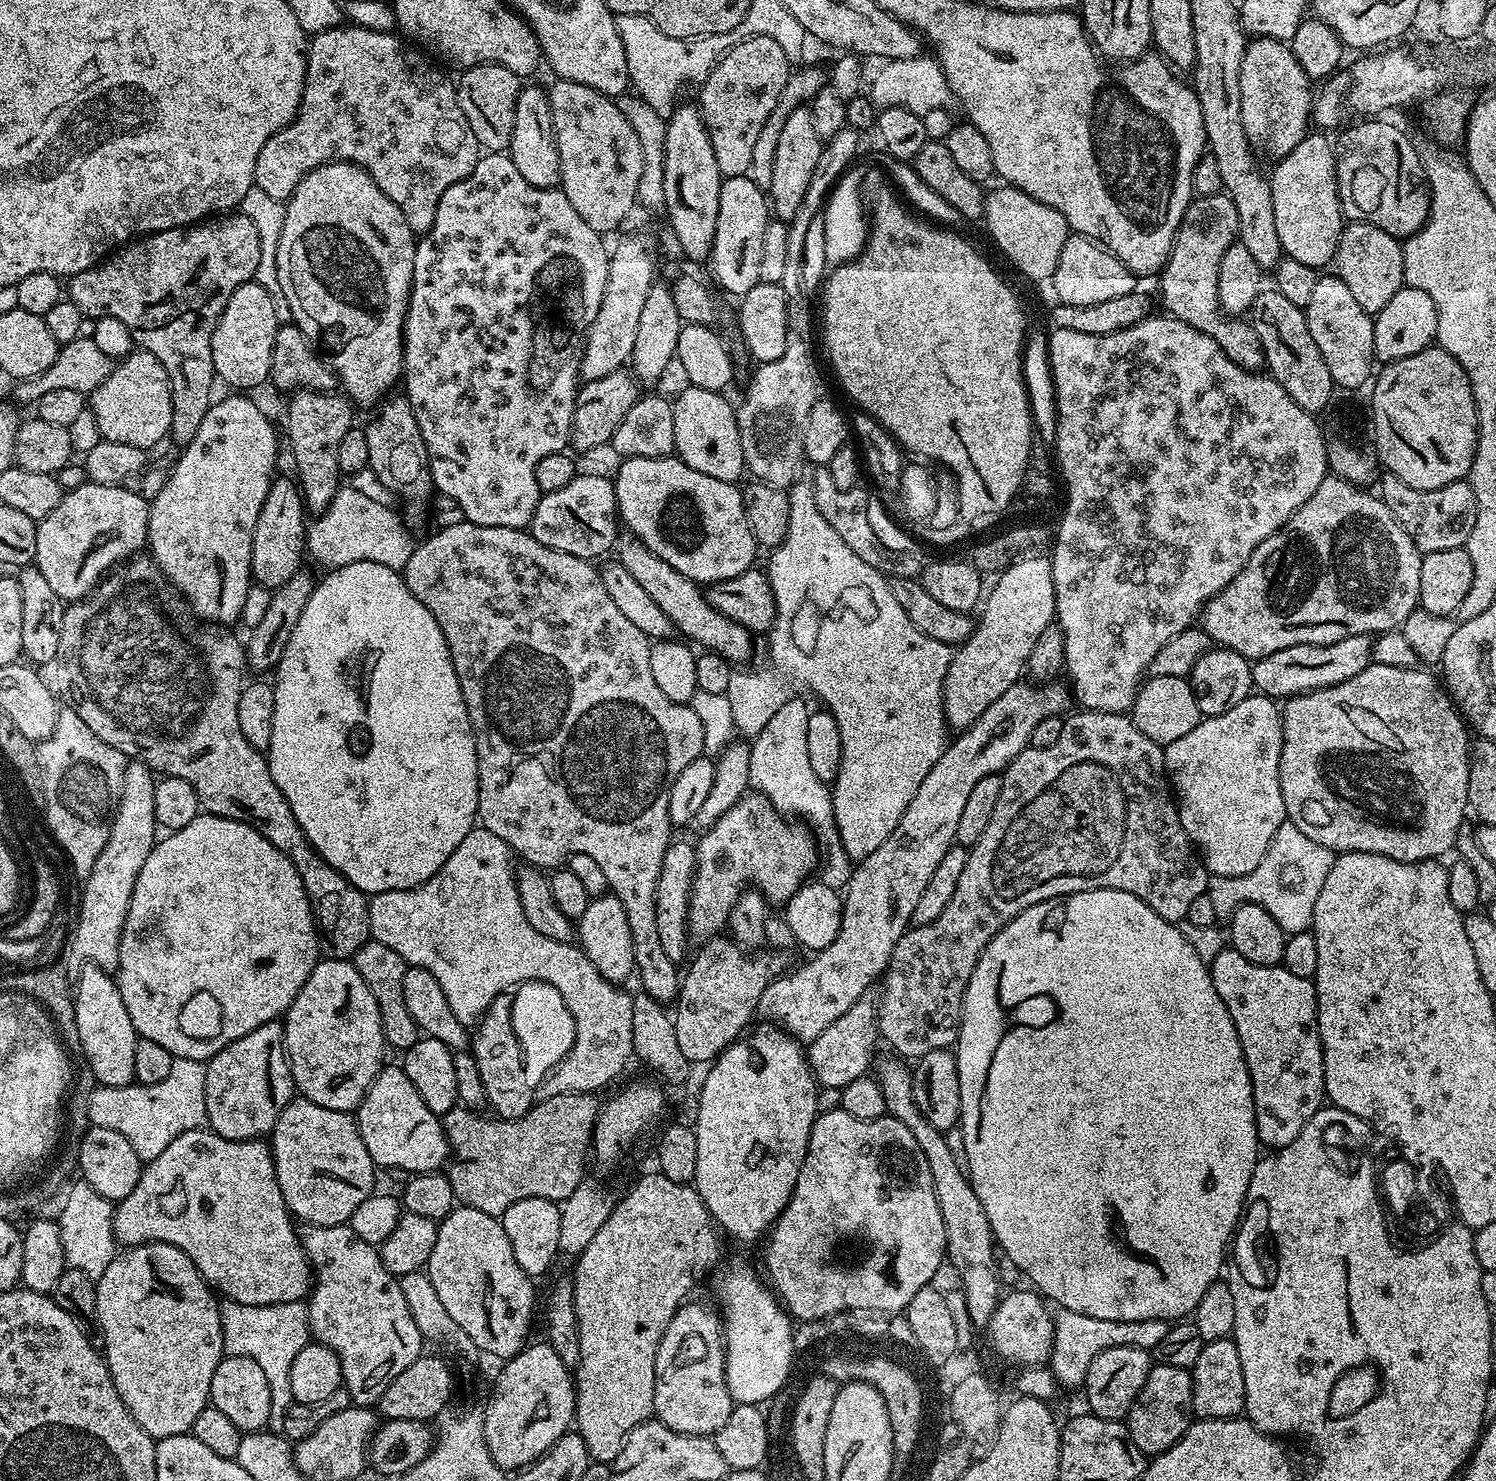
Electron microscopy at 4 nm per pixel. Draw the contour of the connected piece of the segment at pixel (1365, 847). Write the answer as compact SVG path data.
M1375 662L1368 665L1362 674L1354 674L1346 682L1338 682L1329 688L1315 688L1303 696L1289 696L1282 704L1282 758L1280 759L1280 785L1282 802L1287 819L1306 838L1314 838L1322 846L1337 854L1345 852L1369 852L1394 858L1398 862L1418 862L1444 858L1456 847L1456 835L1461 824L1465 823L1468 806L1468 749L1470 747L1470 729L1460 714L1459 708L1452 703L1445 685L1436 680L1423 667L1382 665Z

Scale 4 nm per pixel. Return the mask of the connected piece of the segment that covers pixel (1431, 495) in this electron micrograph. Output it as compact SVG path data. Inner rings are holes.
M1385 471L1379 477L1379 484L1380 501L1390 510L1390 514L1394 514L1402 530L1410 534L1414 546L1421 554L1434 550L1454 550L1467 545L1470 530L1474 530L1474 522L1480 509L1476 504L1472 485L1467 479L1455 480L1438 490L1414 490L1414 486L1406 486L1402 478Z

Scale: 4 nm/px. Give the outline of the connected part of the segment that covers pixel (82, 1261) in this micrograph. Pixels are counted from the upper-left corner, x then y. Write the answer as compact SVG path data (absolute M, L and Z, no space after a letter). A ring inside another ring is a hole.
M82 1178L77 1179L77 1184L72 1189L67 1189L68 1197L60 1208L58 1223L62 1234L62 1250L64 1262L67 1267L82 1270L91 1280L98 1281L102 1274L106 1274L106 1266L118 1255L118 1245L114 1238L112 1214L113 1201L102 1198L94 1186L90 1186Z

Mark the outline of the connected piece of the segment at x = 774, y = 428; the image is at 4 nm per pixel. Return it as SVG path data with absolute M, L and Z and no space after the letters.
M816 204L798 205L794 218L787 221L786 234L786 274L782 274L779 285L786 294L786 350L782 358L774 358L774 362L759 365L748 384L748 393L741 404L735 405L738 434L742 442L744 466L749 473L753 472L755 479L762 484L775 488L789 489L793 482L802 475L805 467L804 458L804 427L810 418L810 410L816 404L820 392L820 372L816 369L816 348L812 345L812 308L808 305L809 293L803 286L803 246L806 244L806 232L816 215L822 212Z

